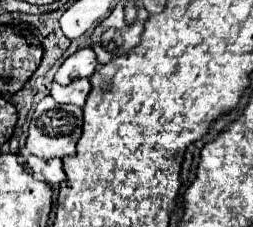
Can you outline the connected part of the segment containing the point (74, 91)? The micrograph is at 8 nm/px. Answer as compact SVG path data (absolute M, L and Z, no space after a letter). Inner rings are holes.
M78 78L76 82L70 82L68 86L60 86L60 84L52 82L52 92L50 92L50 96L52 96L58 104L84 106L88 92L90 92L90 80L88 80L88 78Z

